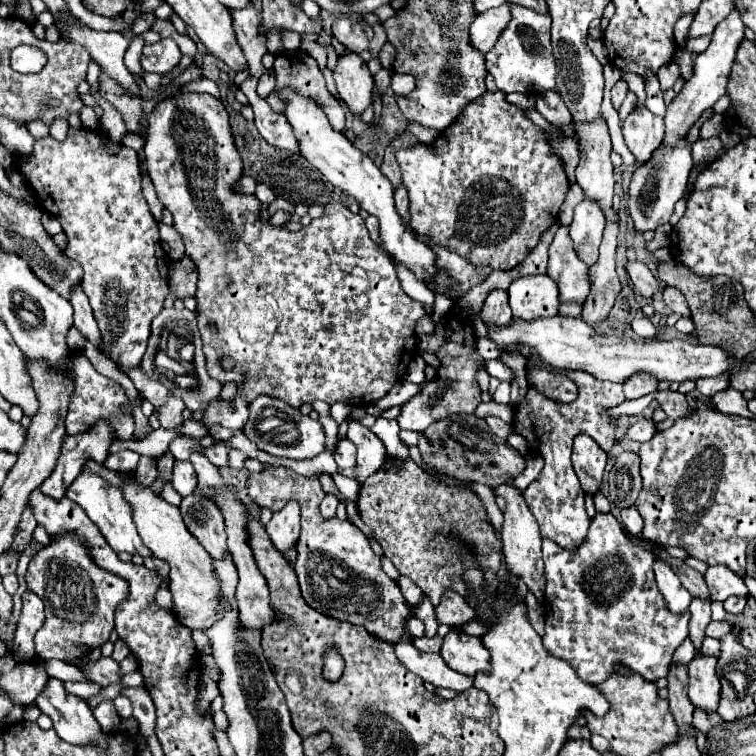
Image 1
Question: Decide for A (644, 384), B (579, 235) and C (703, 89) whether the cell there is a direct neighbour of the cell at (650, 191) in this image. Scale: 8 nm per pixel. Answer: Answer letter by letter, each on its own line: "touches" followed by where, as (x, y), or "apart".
A: apart
B: apart
C: touches (675, 144)

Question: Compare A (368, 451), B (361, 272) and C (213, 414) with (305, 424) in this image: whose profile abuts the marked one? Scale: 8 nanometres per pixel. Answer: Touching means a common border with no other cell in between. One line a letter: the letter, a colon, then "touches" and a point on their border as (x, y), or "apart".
A: apart
B: touches (276, 398)
C: touches (248, 416)

